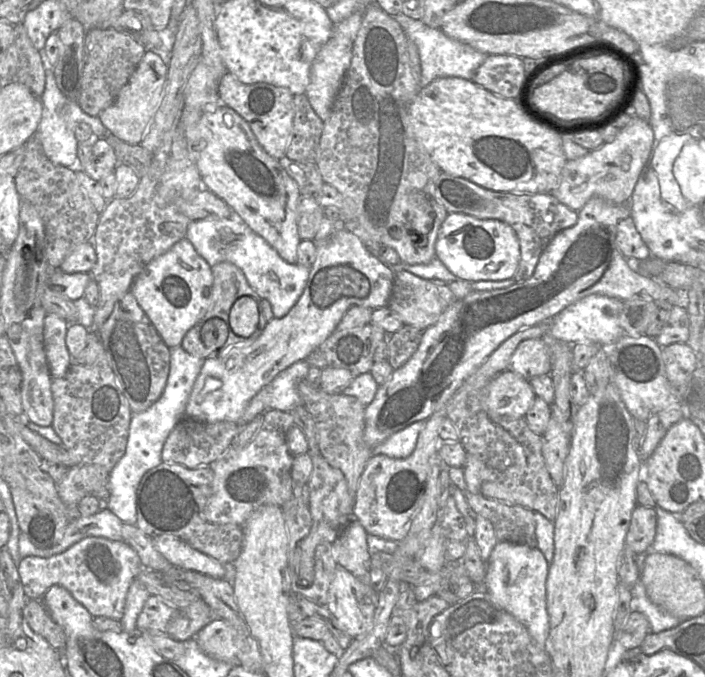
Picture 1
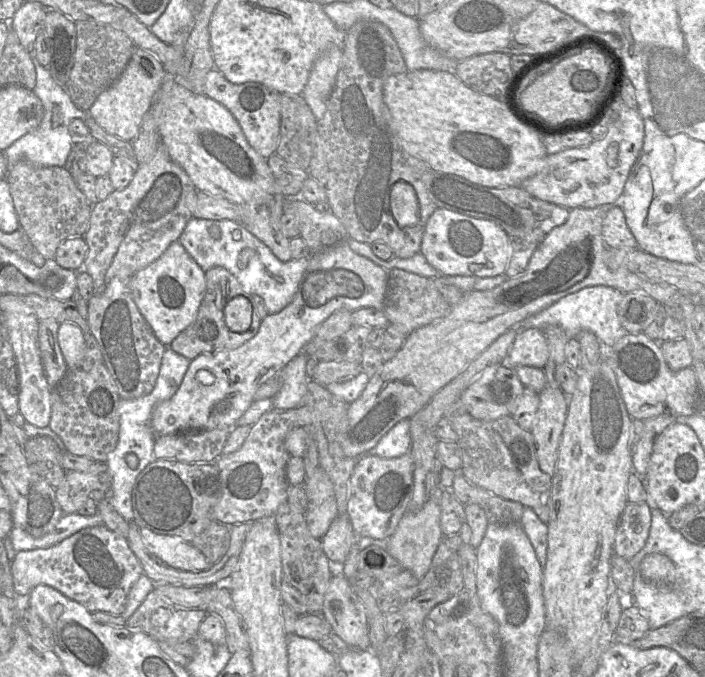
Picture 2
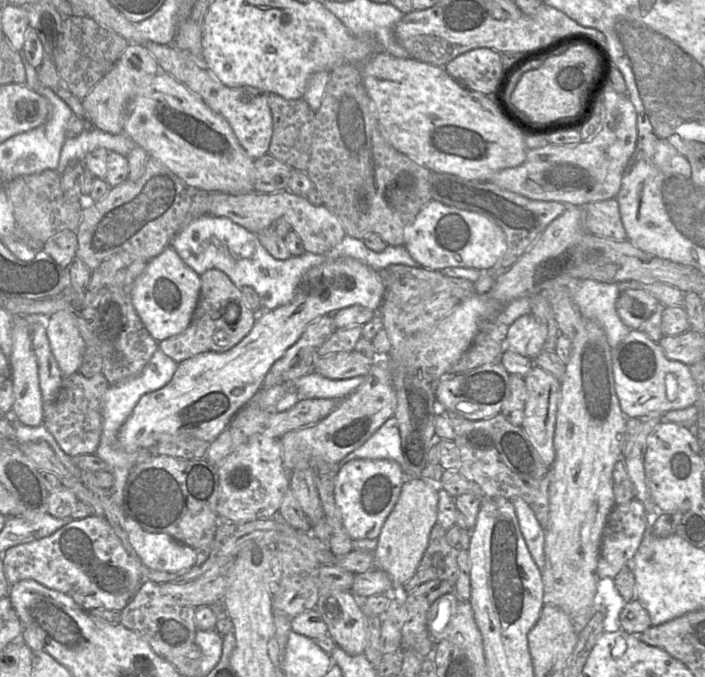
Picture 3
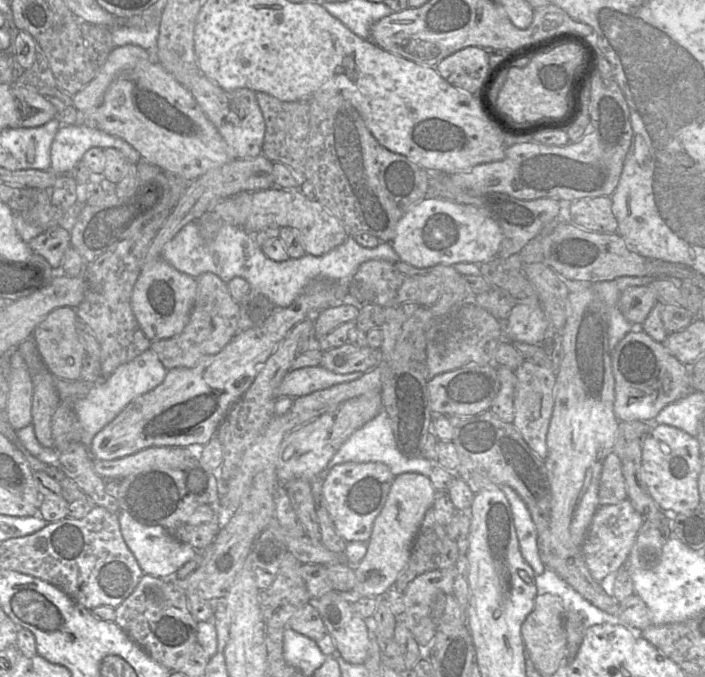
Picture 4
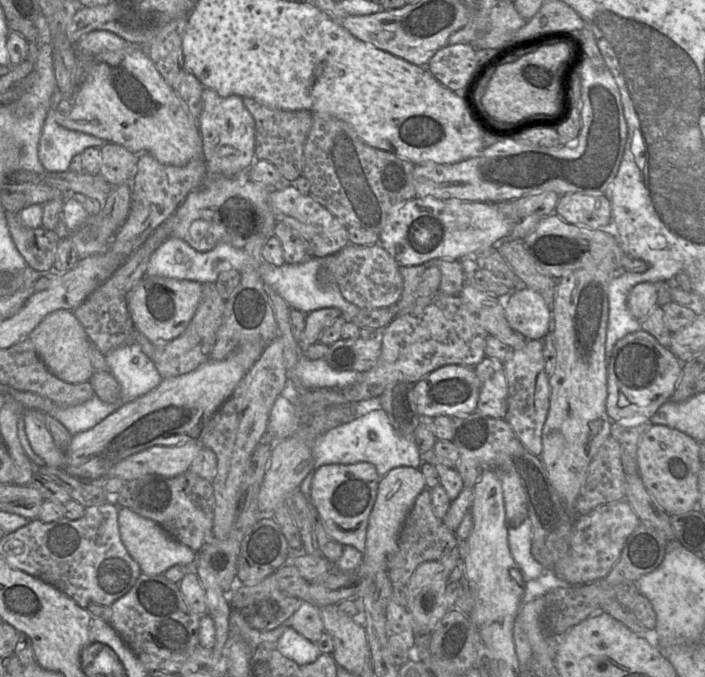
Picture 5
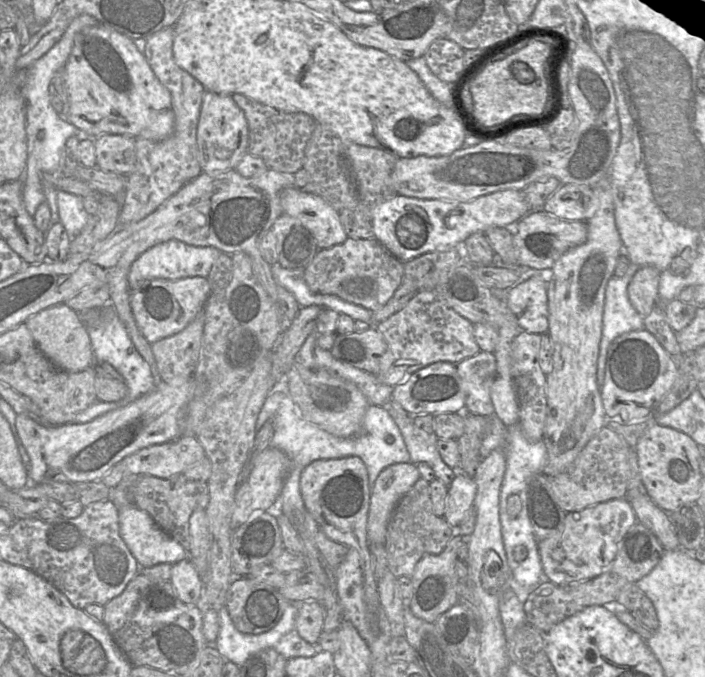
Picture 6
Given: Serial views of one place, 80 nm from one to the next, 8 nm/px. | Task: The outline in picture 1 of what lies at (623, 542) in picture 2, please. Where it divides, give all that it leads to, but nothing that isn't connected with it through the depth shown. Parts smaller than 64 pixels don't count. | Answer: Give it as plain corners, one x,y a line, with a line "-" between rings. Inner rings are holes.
637,505
625,537
625,547
639,554
654,541
657,527
655,508

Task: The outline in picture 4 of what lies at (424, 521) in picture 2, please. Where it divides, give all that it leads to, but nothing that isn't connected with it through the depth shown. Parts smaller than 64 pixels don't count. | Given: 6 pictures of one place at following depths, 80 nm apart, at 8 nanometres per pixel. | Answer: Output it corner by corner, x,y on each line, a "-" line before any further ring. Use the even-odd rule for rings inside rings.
407,472
395,476
387,501
373,522
367,553
353,571
355,585
349,592
338,592
350,601
362,597
385,597
406,566
413,543
428,509
433,507
436,489
422,474

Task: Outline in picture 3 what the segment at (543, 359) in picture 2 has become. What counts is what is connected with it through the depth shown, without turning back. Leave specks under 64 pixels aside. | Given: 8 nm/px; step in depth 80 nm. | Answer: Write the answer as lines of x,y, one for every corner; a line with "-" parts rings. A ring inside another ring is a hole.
533,314
516,319
508,328
506,349
533,360
543,351
547,331

